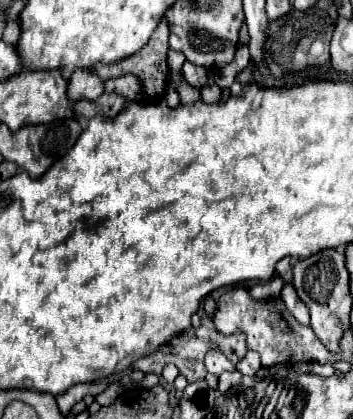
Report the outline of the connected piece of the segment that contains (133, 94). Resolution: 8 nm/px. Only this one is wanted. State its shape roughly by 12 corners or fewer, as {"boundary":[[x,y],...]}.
{"boundary":[[136,76],[106,80],[104,92],[122,94],[128,100],[144,96]]}

